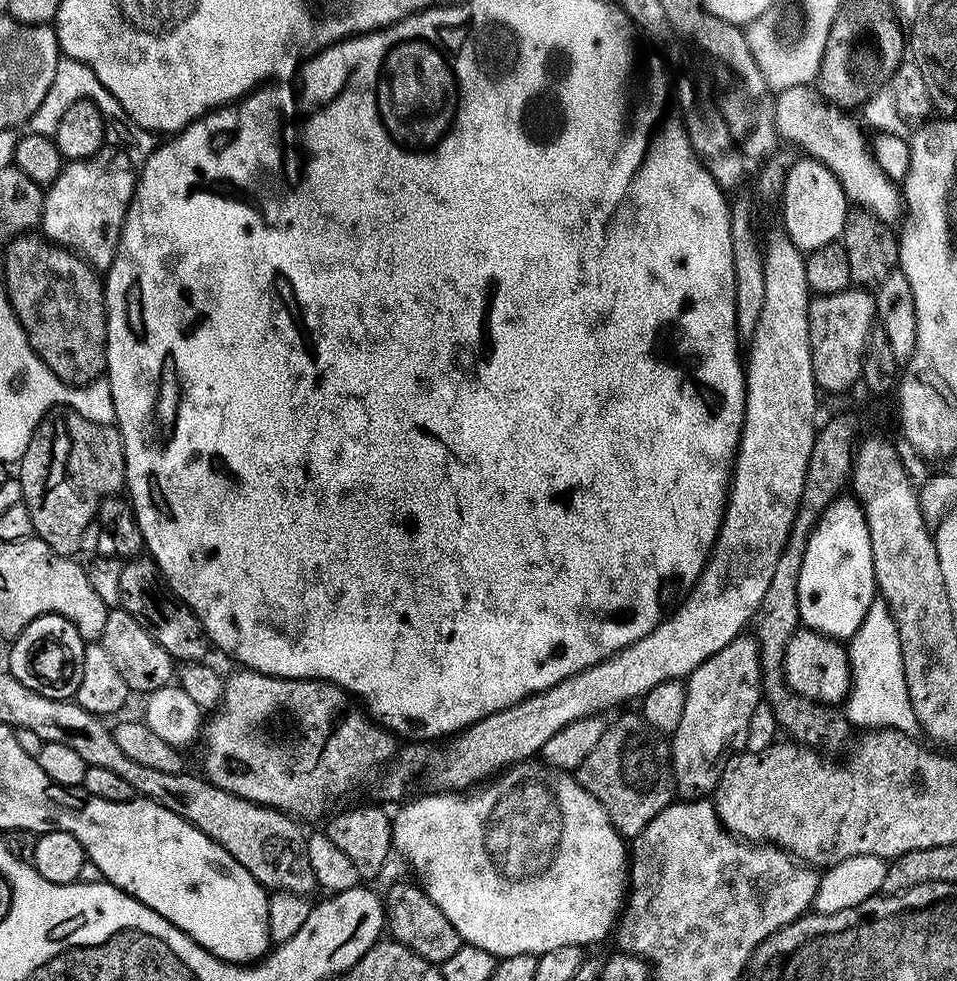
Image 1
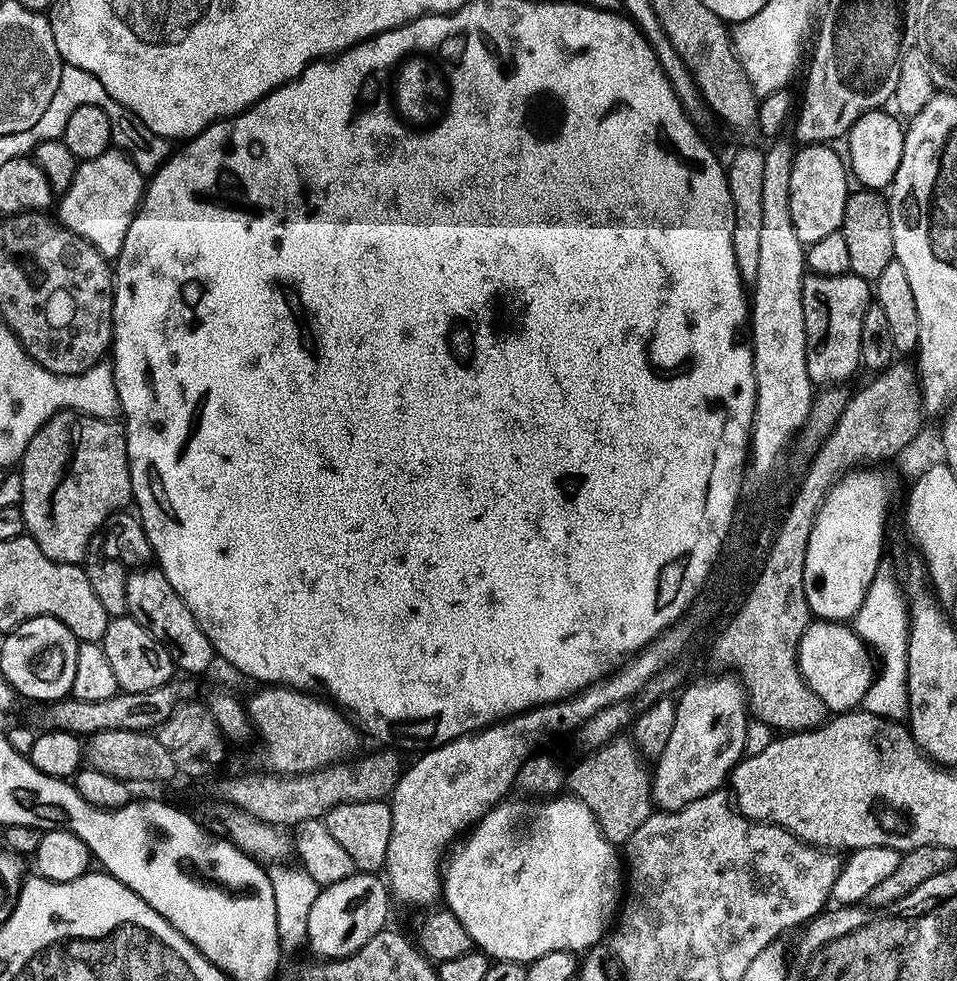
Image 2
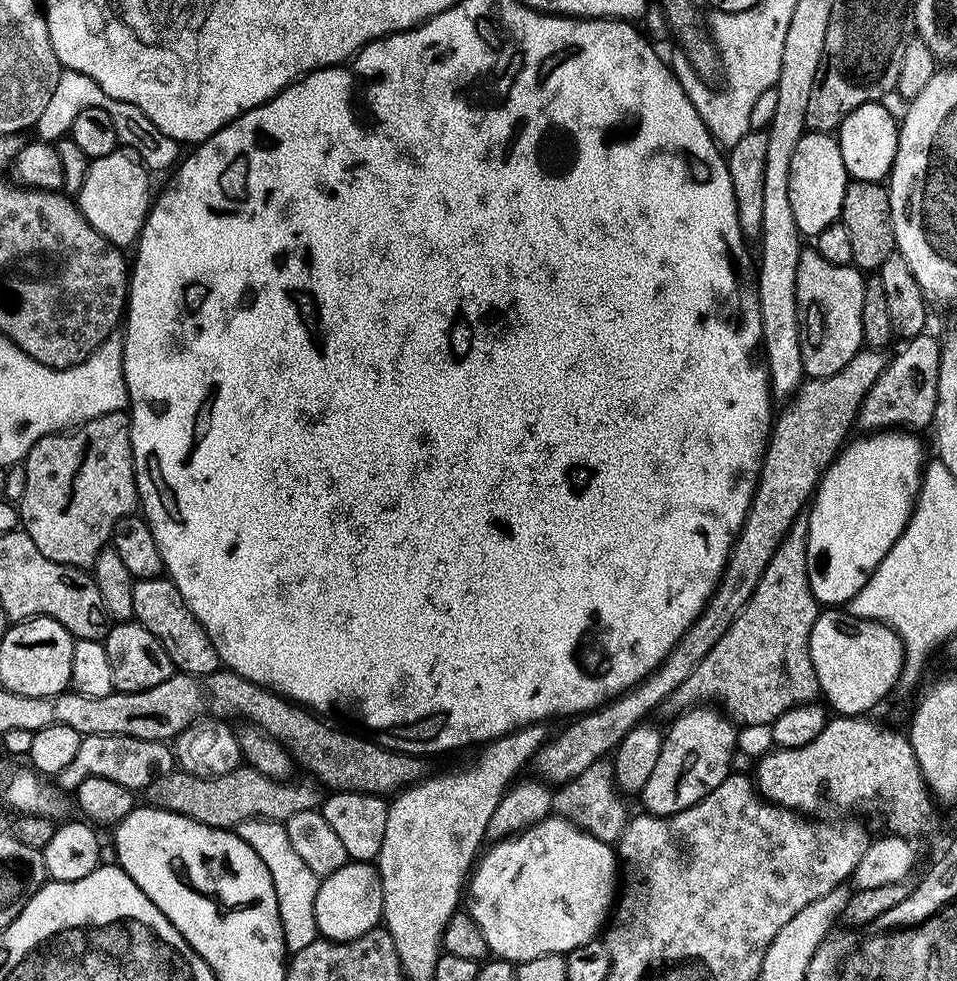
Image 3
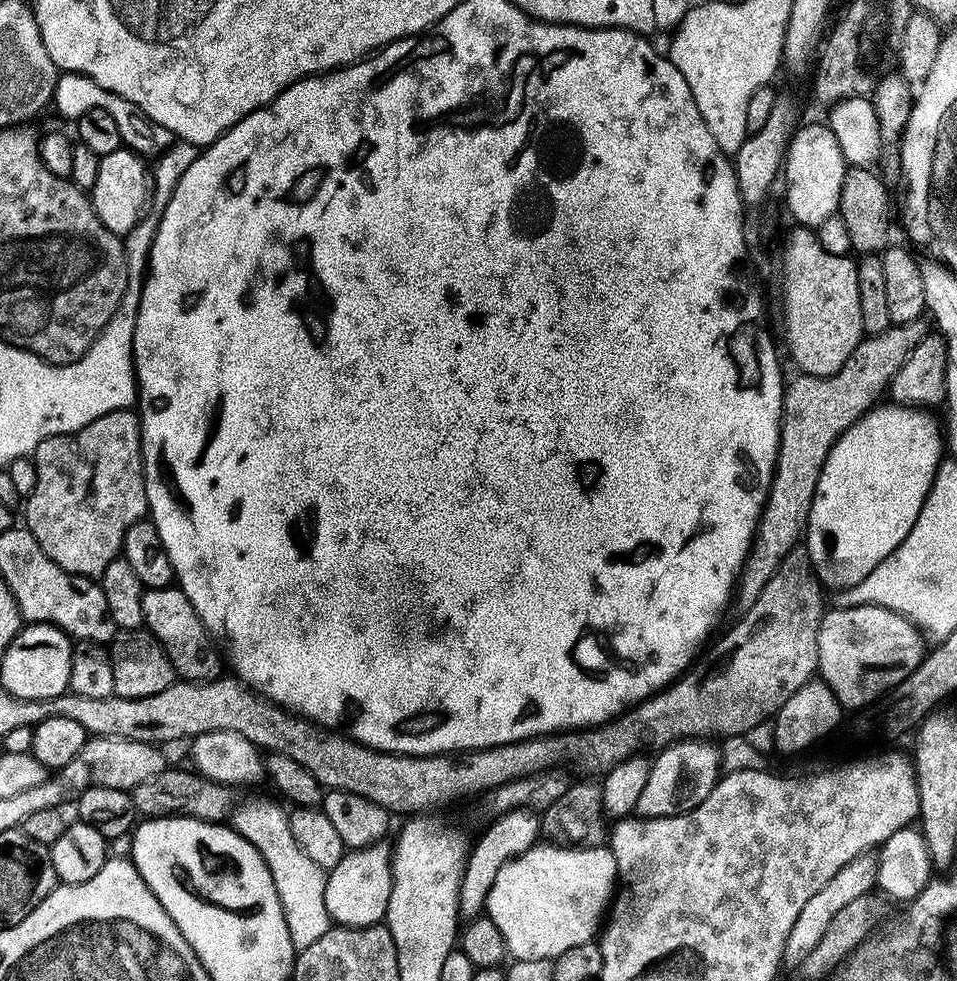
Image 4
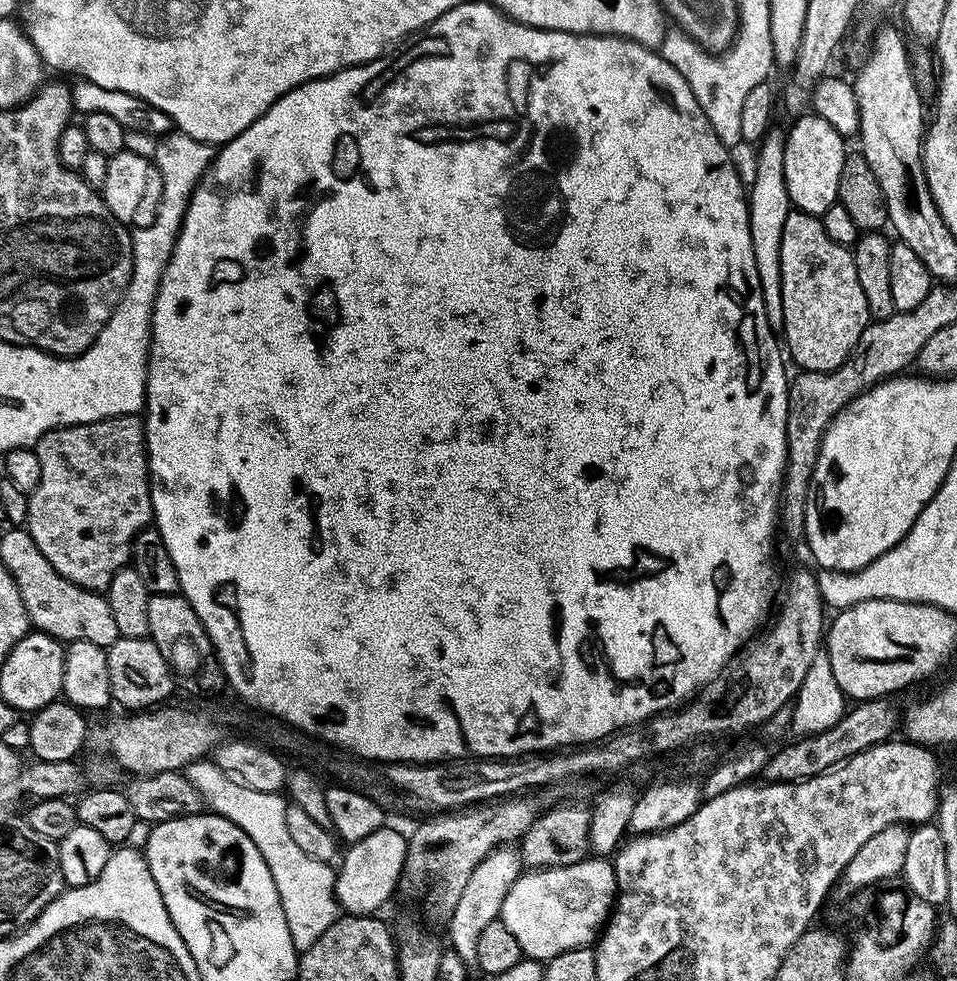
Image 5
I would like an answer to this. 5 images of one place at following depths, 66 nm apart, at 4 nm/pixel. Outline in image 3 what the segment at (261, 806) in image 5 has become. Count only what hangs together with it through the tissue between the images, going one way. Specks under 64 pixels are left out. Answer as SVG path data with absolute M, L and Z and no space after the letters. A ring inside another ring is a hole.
M246 820L243 824L237 824L234 829L236 835L245 840L254 850L254 854L258 854L258 858L262 858L262 862L266 862L266 870L270 870L270 878L274 882L274 890L278 898L278 914L282 922L282 930L284 931L284 947L289 953L302 950L305 946L310 946L310 942L318 939L316 930L316 895L320 889L321 877L314 874L314 870L310 870L310 866L306 866L306 862L302 862L302 858L294 850L294 846L290 846L290 838L286 834L284 824L274 820Z

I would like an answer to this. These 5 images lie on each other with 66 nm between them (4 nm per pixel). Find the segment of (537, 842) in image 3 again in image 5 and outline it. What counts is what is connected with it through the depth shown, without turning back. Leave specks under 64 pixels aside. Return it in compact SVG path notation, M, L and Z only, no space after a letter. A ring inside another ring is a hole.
M585 858L579 864L566 864L561 868L528 870L512 883L512 888L500 907L498 919L515 938L517 946L527 959L546 962L566 950L587 948L597 939L614 907L615 892L616 870L604 858Z

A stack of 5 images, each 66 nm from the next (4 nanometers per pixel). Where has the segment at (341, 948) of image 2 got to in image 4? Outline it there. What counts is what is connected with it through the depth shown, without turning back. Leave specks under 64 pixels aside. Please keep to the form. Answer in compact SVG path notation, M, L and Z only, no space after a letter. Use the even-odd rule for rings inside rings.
M387 843L345 851L342 862L327 873L324 897L329 918L345 928L365 928L381 923L390 902L392 853Z

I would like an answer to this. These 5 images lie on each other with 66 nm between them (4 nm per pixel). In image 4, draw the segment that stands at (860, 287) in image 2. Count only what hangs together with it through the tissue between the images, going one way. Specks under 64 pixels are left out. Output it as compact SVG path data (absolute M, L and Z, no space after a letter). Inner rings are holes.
M803 226L793 229L788 236L788 246L782 252L784 324L788 330L788 352L801 373L807 376L832 376L842 370L846 358L854 354L866 335L862 326L862 302L858 300L857 261L851 255L826 254L813 229Z

